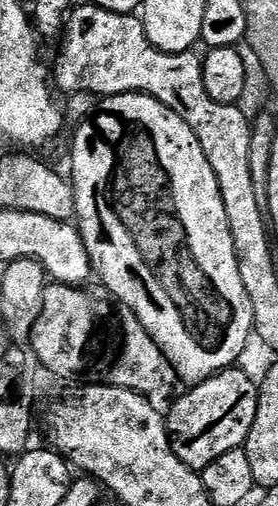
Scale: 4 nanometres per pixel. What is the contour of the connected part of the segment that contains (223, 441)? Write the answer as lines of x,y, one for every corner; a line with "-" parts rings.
240,367
225,368
216,372
211,378
207,378
201,384
192,385
173,404
173,409
167,412
167,423
171,450
186,464
187,467
200,470
211,466
215,458
227,454
231,450
242,447
245,439
251,434
251,426
255,422
255,410
257,409
257,394
259,384
252,380
245,372
240,372

